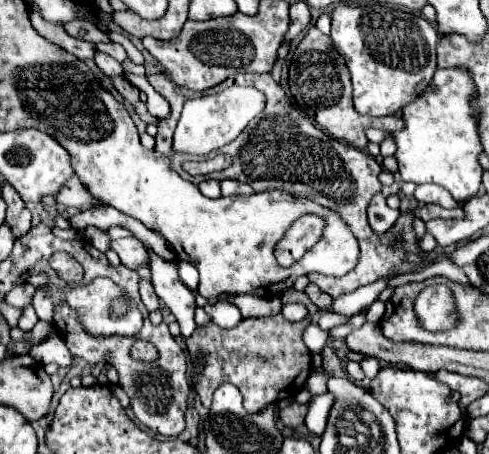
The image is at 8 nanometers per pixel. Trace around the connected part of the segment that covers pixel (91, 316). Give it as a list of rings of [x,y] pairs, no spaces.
[[[99,277],[93,283],[89,283],[89,285],[78,286],[76,288],[65,287],[63,291],[53,291],[51,297],[39,289],[35,293],[35,297],[33,297],[33,307],[35,307],[37,317],[41,321],[51,321],[53,307],[59,305],[59,303],[66,303],[77,311],[79,323],[93,337],[97,337],[97,335],[129,335],[129,337],[137,337],[137,333],[141,331],[141,325],[143,325],[143,317],[141,317],[141,313],[137,311],[135,305],[131,305],[129,311],[125,315],[121,315],[119,319],[111,319],[109,317],[109,303],[111,303],[113,297],[119,297],[119,295],[121,295],[121,289],[111,279],[101,279]]]

